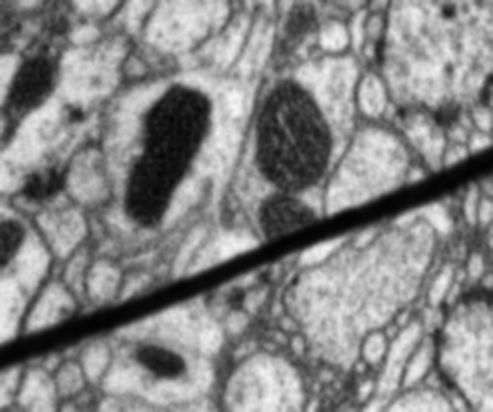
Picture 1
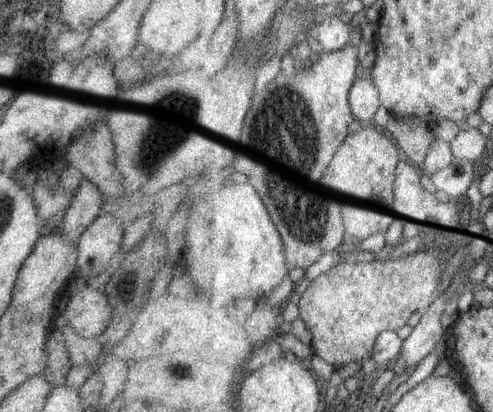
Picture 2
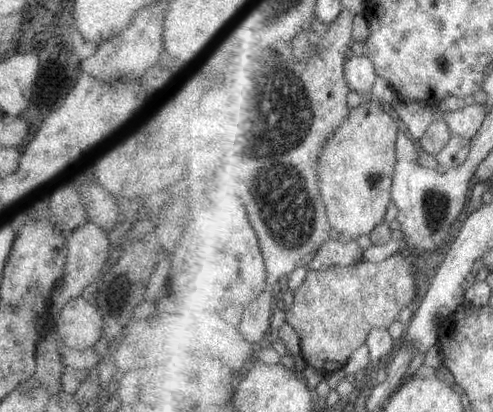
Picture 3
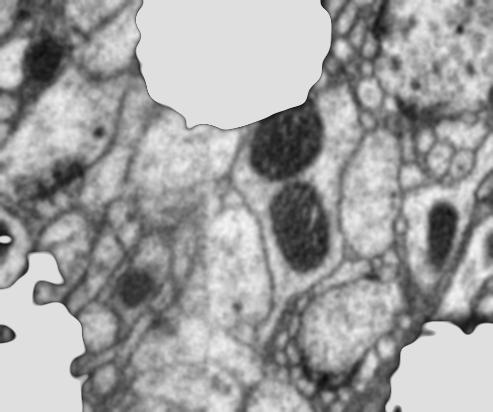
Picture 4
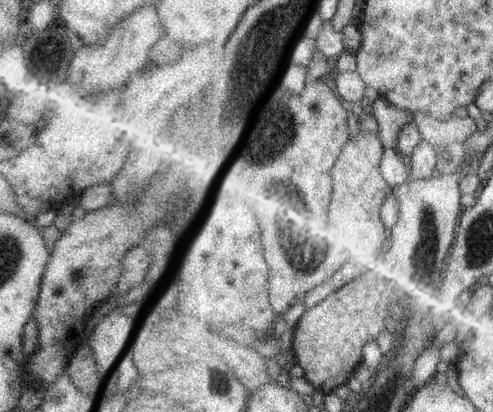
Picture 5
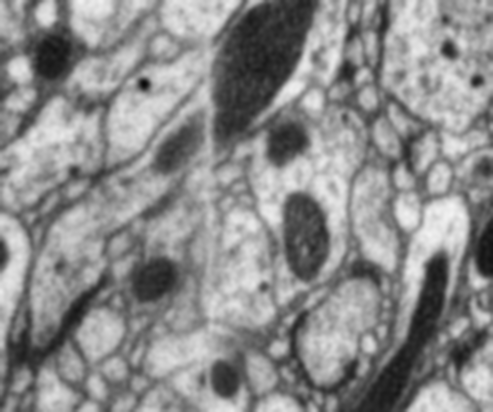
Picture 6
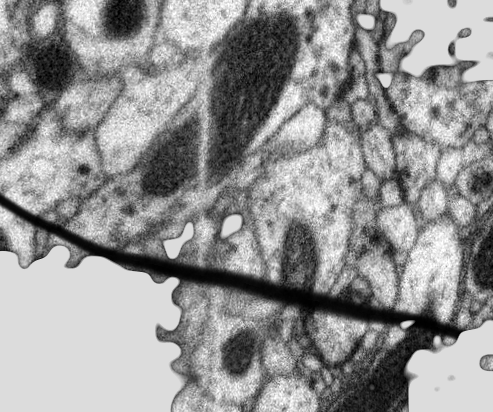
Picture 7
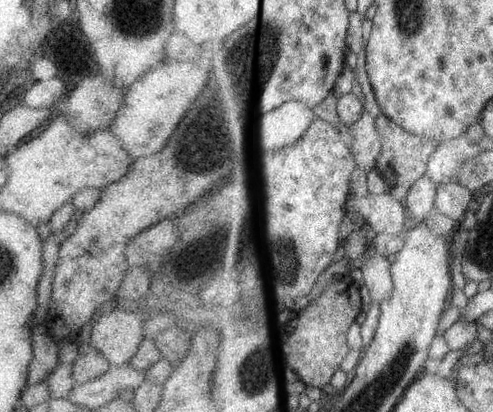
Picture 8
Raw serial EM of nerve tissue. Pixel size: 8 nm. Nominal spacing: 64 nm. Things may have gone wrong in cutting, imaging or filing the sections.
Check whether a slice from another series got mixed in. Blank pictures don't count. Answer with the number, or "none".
none

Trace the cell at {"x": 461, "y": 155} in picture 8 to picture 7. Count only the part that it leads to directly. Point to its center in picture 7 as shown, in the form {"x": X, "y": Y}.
{"x": 453, "y": 161}

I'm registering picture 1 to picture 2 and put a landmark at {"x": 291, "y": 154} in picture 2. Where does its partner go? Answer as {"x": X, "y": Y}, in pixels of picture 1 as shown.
{"x": 305, "y": 153}

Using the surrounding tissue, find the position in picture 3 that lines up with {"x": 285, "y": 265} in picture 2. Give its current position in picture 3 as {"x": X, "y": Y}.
{"x": 268, "y": 271}

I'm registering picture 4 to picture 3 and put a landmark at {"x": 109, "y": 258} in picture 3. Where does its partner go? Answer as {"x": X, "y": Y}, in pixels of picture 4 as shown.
{"x": 122, "y": 262}

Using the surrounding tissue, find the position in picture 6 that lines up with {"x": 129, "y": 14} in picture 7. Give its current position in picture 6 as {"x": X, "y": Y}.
{"x": 132, "y": 6}

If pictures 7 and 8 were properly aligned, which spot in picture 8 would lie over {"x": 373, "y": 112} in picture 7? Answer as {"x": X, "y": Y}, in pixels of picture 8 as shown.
{"x": 360, "y": 104}

